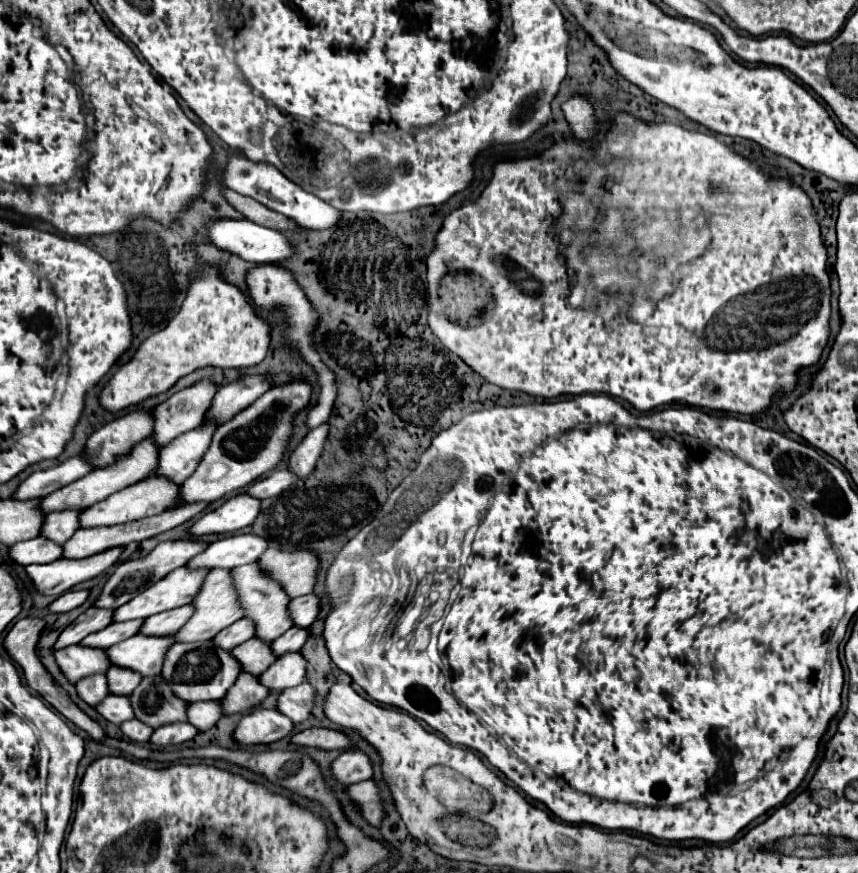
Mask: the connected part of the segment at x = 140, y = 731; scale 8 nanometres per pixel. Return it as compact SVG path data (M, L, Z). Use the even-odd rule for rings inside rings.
M128 720L128 722L124 722L122 726L120 726L120 730L122 730L122 734L126 736L126 738L130 738L132 742L140 742L140 744L144 744L144 742L148 742L148 738L150 738L150 734L152 734L152 728L150 726L146 726L146 724L140 724L138 720Z

